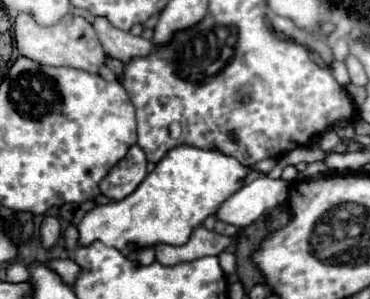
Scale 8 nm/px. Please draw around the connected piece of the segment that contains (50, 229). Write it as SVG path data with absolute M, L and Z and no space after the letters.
M47 216L41 224L41 244L43 248L51 248L61 236L61 224L57 218L53 216Z

